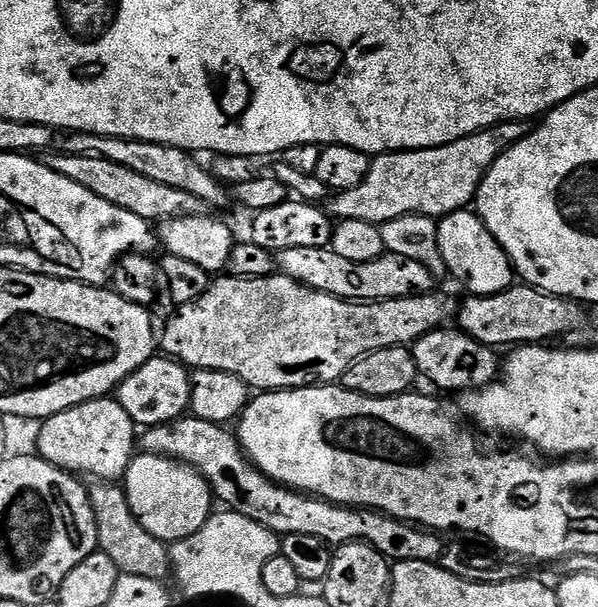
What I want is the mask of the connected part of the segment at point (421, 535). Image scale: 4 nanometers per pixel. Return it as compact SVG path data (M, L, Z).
M184 416L165 424L146 427L141 434L141 450L145 454L174 458L184 466L193 467L207 482L216 503L224 502L228 511L245 516L274 534L317 536L317 540L326 542L332 548L343 546L346 542L364 542L392 563L433 564L471 582L509 582L520 577L521 570L514 566L514 561L498 562L494 553L470 554L461 543L446 542L442 533L403 522L380 510L338 506L336 502L327 502L323 498L280 486L247 461L238 437L227 430L230 429L226 425L217 422Z

